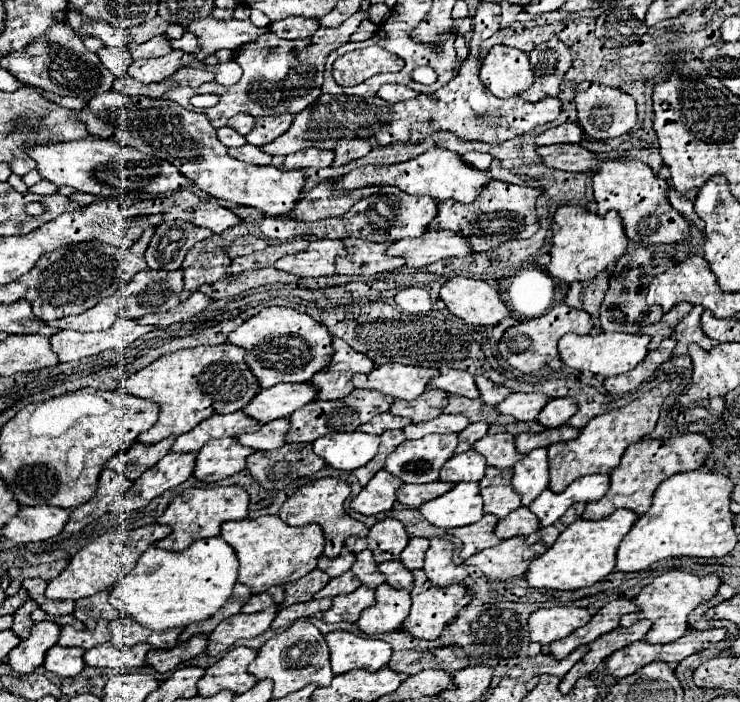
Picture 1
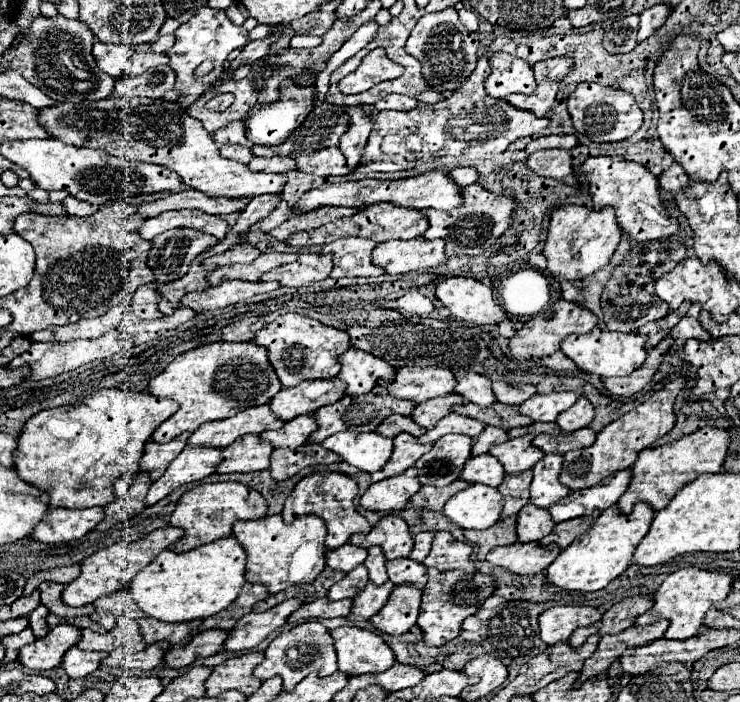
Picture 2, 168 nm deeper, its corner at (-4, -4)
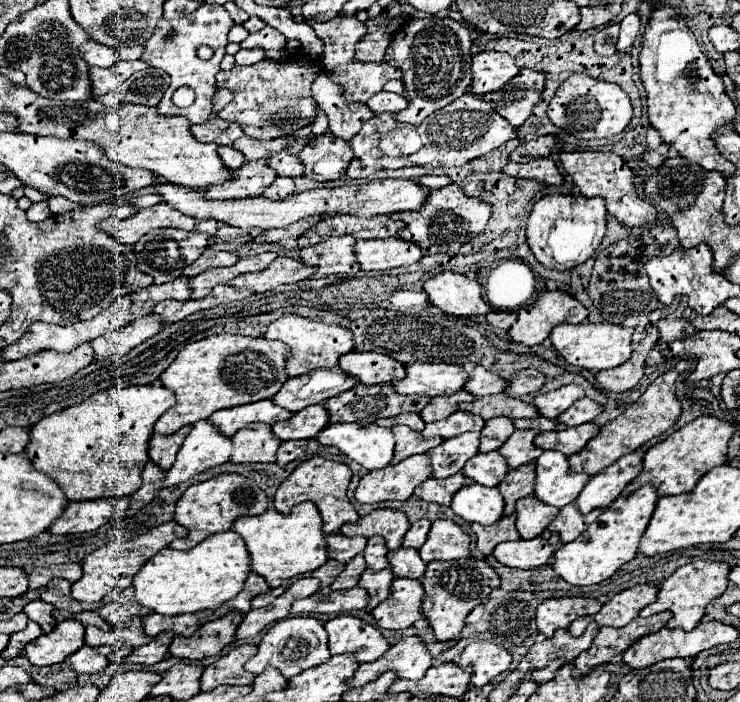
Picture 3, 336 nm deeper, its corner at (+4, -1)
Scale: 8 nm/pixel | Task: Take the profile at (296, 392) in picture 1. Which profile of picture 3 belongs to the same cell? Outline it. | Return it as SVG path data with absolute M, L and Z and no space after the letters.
M340 367L334 369L318 369L306 375L290 377L282 389L272 397L272 401L292 413L302 411L308 405L324 403L330 397L340 395L346 389L352 389L358 381L342 373Z

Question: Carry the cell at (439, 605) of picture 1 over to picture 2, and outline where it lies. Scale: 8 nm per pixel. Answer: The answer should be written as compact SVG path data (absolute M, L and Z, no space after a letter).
M428 568L428 584L422 594L422 608L418 616L418 626L424 632L424 642L428 646L444 646L446 642L456 638L460 634L462 622L468 616L476 614L482 608L488 594L492 594L494 590L496 590L494 576L480 572L466 574L464 570L440 572L436 568Z

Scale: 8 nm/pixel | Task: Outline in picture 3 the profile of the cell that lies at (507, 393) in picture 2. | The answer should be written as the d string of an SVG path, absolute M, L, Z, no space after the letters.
M524 369L522 373L516 373L510 381L508 387L504 389L506 395L510 397L522 397L528 393L536 393L544 385L544 375L536 369Z

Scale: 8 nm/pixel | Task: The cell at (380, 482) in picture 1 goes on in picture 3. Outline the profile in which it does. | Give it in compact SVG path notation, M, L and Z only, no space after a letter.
M412 455L396 465L388 465L364 475L354 497L358 503L406 501L428 477L430 461L426 461L426 455Z

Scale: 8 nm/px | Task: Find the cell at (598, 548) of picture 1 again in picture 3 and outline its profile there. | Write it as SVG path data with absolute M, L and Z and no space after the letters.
M652 485L640 487L630 497L618 497L610 507L600 513L598 521L594 521L590 529L586 529L586 533L556 551L552 559L556 575L570 585L592 585L612 577L624 563L628 563L636 555L638 541L652 517L656 501L658 495Z

